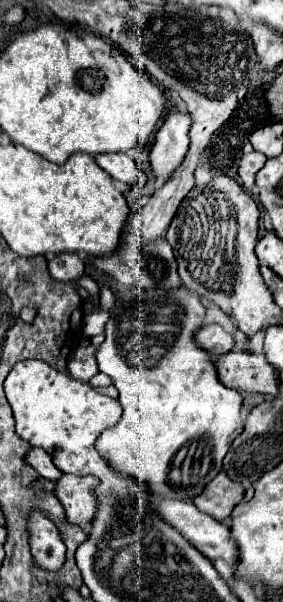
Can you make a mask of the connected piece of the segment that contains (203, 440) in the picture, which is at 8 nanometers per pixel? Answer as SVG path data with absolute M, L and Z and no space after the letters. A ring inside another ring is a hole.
M131 288L119 294L105 324L105 342L99 346L97 362L99 372L113 380L119 392L119 404L123 414L113 428L103 430L97 440L99 452L109 460L117 472L139 478L145 488L157 498L169 500L193 500L207 482L221 472L221 460L225 458L231 442L243 430L241 418L241 394L227 388L217 378L217 366L211 354L195 344L195 334L203 326L205 306L201 300L185 288L175 290L139 290ZM197 442L193 456L183 456L189 444Z

